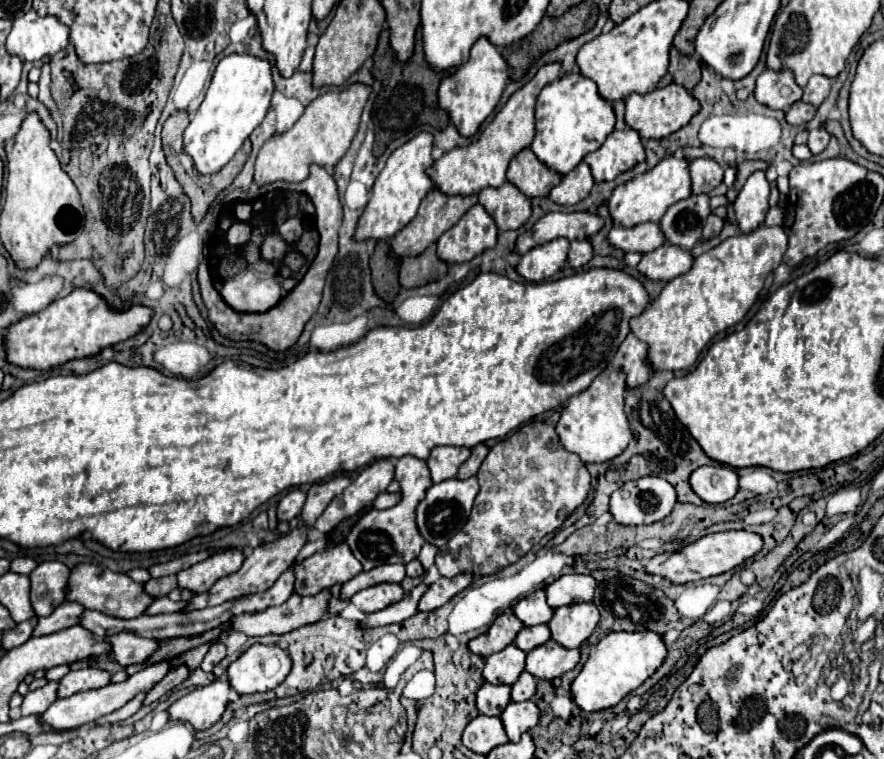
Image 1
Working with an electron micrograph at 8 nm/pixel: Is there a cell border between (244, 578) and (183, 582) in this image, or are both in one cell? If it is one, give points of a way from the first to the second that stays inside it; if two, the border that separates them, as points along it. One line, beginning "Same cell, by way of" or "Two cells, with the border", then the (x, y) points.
Two cells, with the border (195, 595), (208, 592), (217, 581), (220, 581), (220, 578), (225, 578), (230, 576), (230, 574), (238, 572), (245, 560), (246, 550)

